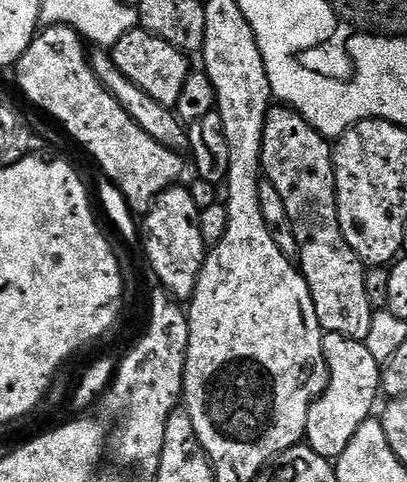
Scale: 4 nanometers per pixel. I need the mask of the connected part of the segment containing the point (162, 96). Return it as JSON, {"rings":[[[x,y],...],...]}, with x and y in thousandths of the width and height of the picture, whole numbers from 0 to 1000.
{"rings":[[[329,60],[312,62],[295,79],[290,73],[280,81],[278,93],[270,98],[278,133],[287,133],[295,149],[329,178],[346,183],[346,191],[376,199],[376,207],[386,207],[386,216],[428,224],[445,201],[445,183],[474,143],[472,131],[459,131],[462,114],[356,60]]]}

